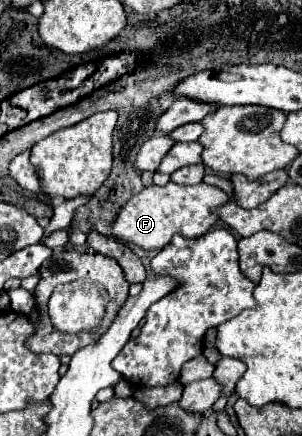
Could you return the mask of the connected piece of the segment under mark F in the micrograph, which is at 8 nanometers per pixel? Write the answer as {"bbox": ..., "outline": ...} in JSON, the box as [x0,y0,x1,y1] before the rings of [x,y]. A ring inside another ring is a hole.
{"bbox":[112,183,228,249],"outline":[[[168,183],[164,187],[150,185],[138,195],[134,195],[118,213],[118,219],[112,227],[112,233],[128,243],[140,245],[142,249],[162,249],[164,245],[170,243],[170,239],[180,233],[186,237],[198,237],[204,235],[210,227],[218,223],[220,217],[212,213],[214,207],[222,205],[228,201],[226,191],[220,187],[212,187],[206,183],[196,183],[196,185],[178,185],[178,183]]]}

